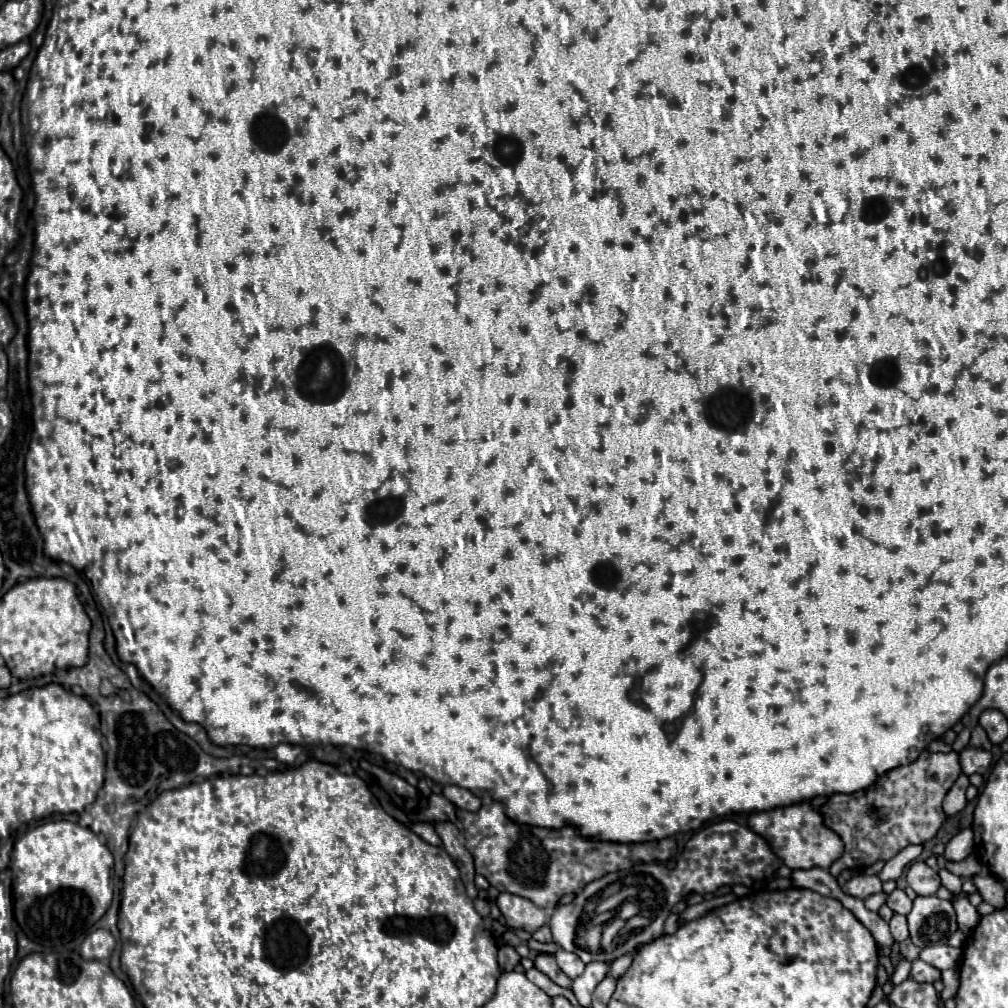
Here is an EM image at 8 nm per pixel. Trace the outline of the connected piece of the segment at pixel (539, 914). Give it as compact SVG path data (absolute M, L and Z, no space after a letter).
M502 892L496 898L496 906L506 918L506 924L512 928L534 932L546 924L546 912L538 908L536 904L532 904L528 898L522 898L510 892Z

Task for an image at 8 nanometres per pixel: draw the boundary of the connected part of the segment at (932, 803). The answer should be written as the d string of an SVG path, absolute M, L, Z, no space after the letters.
M924 750L916 762L912 762L908 766L894 768L892 772L882 774L876 780L876 784L872 784L872 788L866 788L862 792L854 792L852 796L832 794L818 808L818 812L824 816L824 826L828 826L832 832L836 832L842 838L846 850L832 864L830 874L838 876L844 868L850 868L854 872L862 872L878 860L888 862L890 858L894 858L908 844L922 844L922 842L928 842L930 838L934 838L938 828L942 826L942 822L946 818L946 814L942 812L942 800L944 800L946 792L952 788L952 784L956 782L958 776L960 776L960 764L958 764L958 754L956 752L942 754L942 752Z

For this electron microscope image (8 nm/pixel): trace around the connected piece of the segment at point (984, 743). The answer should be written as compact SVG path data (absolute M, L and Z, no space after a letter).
M976 726L976 728L972 730L970 746L972 746L972 748L988 748L988 738L986 738L986 732L984 732L980 726Z

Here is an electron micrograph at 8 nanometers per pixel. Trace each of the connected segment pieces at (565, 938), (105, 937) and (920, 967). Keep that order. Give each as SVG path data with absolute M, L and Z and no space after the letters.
M568 904L568 906L558 906L550 918L550 928L552 928L552 936L554 936L554 942L558 946L562 946L566 952L576 952L584 958L584 962L590 962L590 960L600 960L602 954L590 954L590 952L584 952L580 948L576 948L574 940L572 940L572 920L576 920L576 916L580 916L580 908L574 906L574 904Z
M96 930L92 932L84 942L82 942L82 948L80 948L80 954L86 958L86 960L108 960L114 952L114 946L116 946L116 940L114 936L110 934L110 930Z
M914 960L912 962L912 972L910 976L916 980L916 982L936 982L942 978L942 972L930 964L926 964L924 960Z

